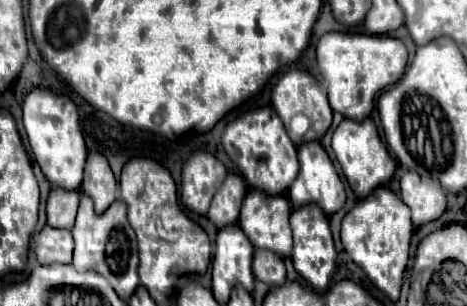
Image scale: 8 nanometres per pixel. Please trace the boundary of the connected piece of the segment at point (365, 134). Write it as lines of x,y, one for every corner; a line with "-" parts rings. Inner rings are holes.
344,119
332,137
332,149
334,155
348,179
350,189
364,199
366,195
370,195
370,191
374,191
376,187
388,183
396,171
396,161
392,159
390,151
386,149
386,145
382,143
378,129
374,125
372,119
364,119
364,121
352,121
352,119

